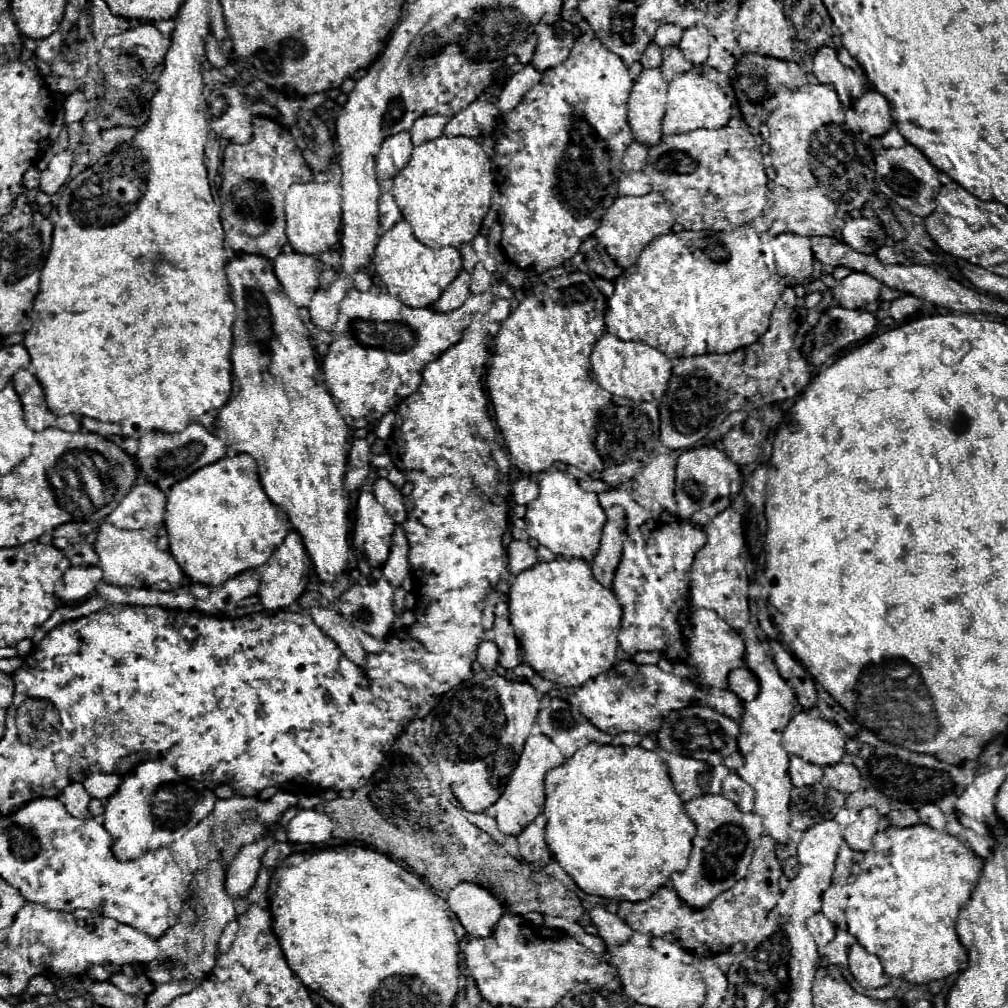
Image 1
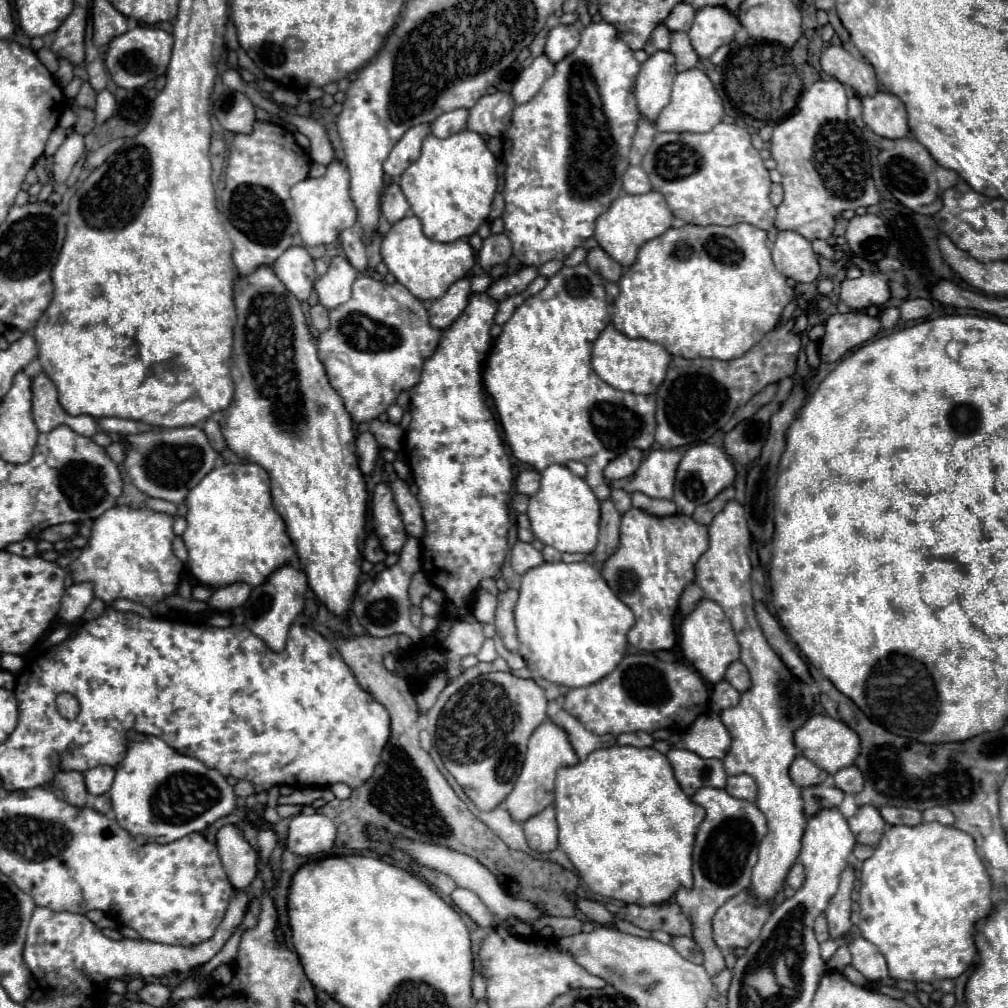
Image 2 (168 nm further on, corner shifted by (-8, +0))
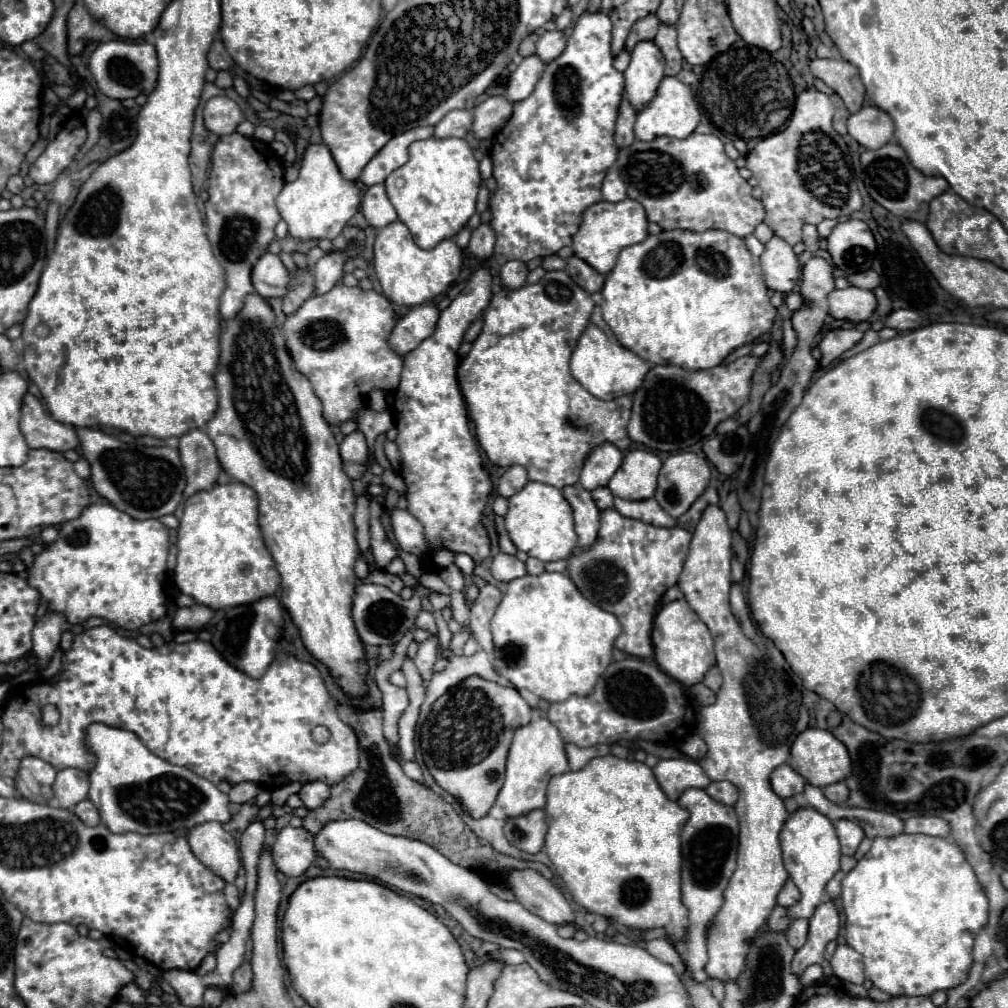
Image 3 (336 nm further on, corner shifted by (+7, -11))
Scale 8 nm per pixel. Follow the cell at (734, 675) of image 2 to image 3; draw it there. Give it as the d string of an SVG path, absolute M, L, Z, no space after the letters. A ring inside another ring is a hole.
M711 667L711 669L709 669L709 673L705 675L703 683L705 683L709 689L717 691L717 689L721 687L721 673L719 673L719 669L717 669L717 667Z

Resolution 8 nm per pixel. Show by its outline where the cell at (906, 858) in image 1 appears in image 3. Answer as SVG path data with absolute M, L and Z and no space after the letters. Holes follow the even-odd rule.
M931 835L877 837L865 857L845 875L841 899L847 917L845 941L863 955L865 977L877 989L893 997L929 997L933 991L947 991L967 979L973 939L987 923L989 903L959 845Z

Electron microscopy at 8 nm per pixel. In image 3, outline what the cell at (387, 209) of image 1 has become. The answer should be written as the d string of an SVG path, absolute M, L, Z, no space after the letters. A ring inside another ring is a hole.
M371 185L371 187L367 187L367 191L363 193L361 211L363 211L367 223L371 227L375 227L375 229L387 227L389 223L393 223L397 219L397 213L395 213L391 201L387 199L385 185Z

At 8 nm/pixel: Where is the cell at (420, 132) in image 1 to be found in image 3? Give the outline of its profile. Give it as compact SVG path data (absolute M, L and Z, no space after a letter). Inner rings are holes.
M459 109L459 111L451 111L447 113L433 131L435 139L447 139L447 137L465 137L469 133L473 121L473 113Z

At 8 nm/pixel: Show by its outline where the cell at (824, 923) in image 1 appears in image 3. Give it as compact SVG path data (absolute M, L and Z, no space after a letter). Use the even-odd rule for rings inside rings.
M797 919L789 925L787 929L787 939L795 949L801 949L801 945L805 945L807 941L807 931L809 931L809 921L807 919Z

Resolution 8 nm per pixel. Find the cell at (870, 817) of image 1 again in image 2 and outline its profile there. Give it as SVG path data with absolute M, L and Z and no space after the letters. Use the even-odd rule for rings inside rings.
M860 806L858 812L848 818L850 830L856 836L858 844L876 846L884 834L884 818L880 818L880 812L874 806Z

